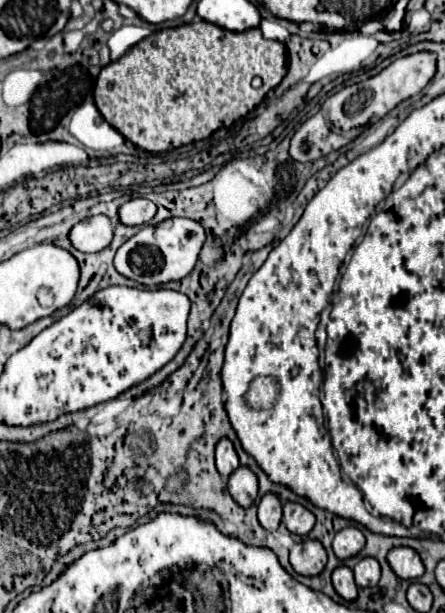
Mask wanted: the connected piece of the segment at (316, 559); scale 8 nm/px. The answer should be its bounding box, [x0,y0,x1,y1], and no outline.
[290,541,326,575]

